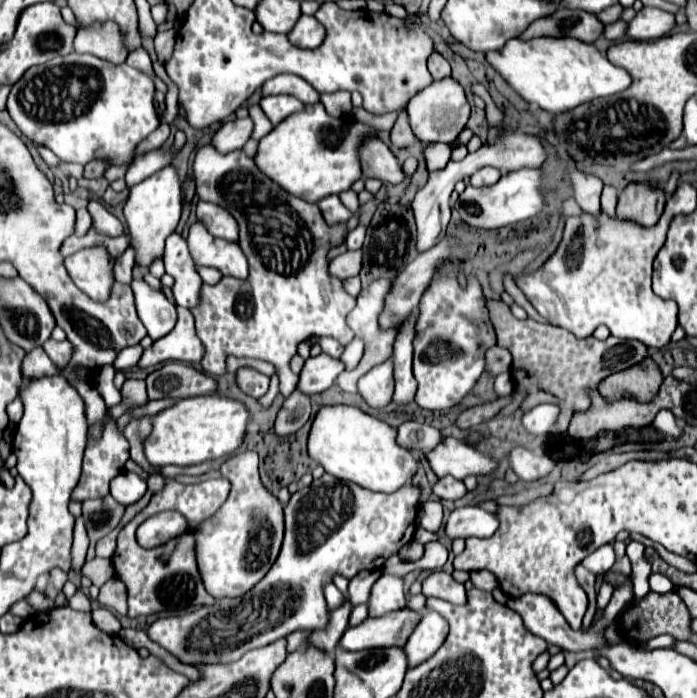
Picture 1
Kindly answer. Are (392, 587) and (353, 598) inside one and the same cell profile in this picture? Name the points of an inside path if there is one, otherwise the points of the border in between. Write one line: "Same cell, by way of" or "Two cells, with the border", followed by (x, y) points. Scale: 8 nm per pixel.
Two cells, with the border (367, 603), (370, 599), (370, 592), (374, 582), (383, 573)

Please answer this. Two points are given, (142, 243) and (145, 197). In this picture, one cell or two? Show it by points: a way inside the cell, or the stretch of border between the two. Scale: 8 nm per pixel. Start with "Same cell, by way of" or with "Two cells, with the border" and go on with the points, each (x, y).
Same cell, by way of (141, 220)

